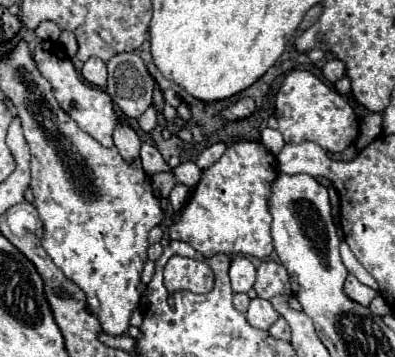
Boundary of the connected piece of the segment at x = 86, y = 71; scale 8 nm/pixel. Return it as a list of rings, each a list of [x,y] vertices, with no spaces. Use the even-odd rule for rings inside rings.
[[[90,57],[82,67],[82,77],[88,83],[104,89],[106,87],[106,63],[98,57]]]

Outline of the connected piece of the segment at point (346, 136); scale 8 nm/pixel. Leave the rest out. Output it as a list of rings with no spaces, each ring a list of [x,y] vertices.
[[[302,69],[292,71],[284,79],[276,95],[274,115],[286,143],[296,145],[302,141],[314,141],[326,153],[344,151],[350,143],[356,141],[359,133],[360,120],[356,119],[350,103],[340,93],[322,83],[316,75]]]

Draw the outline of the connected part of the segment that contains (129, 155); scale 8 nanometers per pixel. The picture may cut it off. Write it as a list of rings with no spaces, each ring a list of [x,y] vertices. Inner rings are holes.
[[[122,121],[118,123],[118,127],[114,131],[114,145],[126,163],[132,163],[140,157],[140,137],[136,135],[136,131],[130,125],[126,125]]]

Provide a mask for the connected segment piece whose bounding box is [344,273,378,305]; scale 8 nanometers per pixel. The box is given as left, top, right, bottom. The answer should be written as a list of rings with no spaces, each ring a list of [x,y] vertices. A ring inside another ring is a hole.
[[[352,273],[348,275],[348,279],[346,279],[346,283],[344,283],[344,291],[346,291],[346,295],[348,295],[350,299],[354,299],[354,301],[360,303],[360,305],[370,305],[370,301],[378,295],[376,289],[362,285]]]

